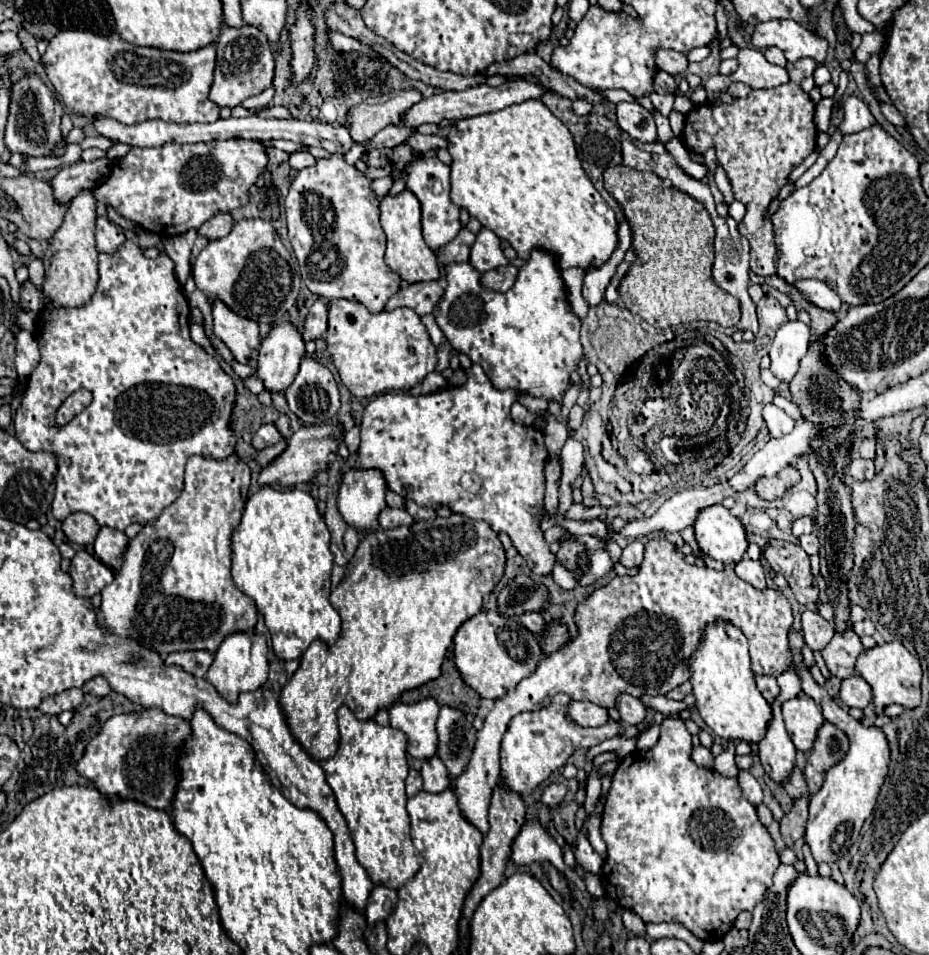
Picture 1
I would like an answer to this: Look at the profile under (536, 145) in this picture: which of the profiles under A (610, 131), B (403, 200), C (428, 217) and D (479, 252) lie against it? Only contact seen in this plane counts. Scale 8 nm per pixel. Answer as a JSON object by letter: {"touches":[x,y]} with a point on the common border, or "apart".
{"A":{"touches":[580,160]},"B":"apart","C":{"touches":[450,190]},"D":{"touches":[492,231]}}

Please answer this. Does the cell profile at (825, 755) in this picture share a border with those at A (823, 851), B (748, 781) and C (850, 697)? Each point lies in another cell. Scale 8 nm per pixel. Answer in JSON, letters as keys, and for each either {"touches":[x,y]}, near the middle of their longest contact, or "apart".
{"A":{"touches":[838,761]},"B":"apart","C":"apart"}

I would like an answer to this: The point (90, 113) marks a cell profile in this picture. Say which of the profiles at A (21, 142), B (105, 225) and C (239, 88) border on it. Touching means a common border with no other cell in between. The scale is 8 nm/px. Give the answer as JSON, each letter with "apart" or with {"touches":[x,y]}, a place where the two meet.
{"A":{"touches":[59,99]},"B":"apart","C":{"touches":[213,78]}}

